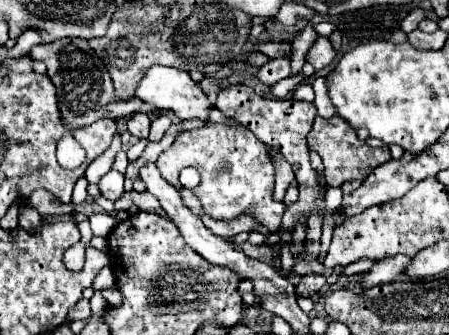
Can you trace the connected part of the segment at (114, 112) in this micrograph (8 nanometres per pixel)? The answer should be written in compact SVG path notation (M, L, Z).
M61 38L47 44L37 44L31 48L29 56L33 60L41 60L47 64L47 76L57 88L63 122L67 122L71 130L75 130L75 126L87 126L95 122L95 118L113 118L113 120L129 118L133 112L141 110L143 102L139 102L137 98L129 98L129 100L115 98L107 64L89 48L87 40Z

